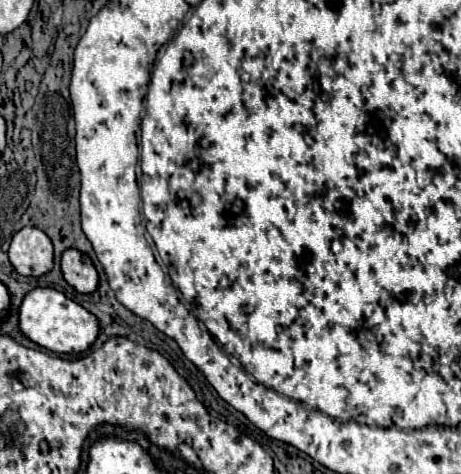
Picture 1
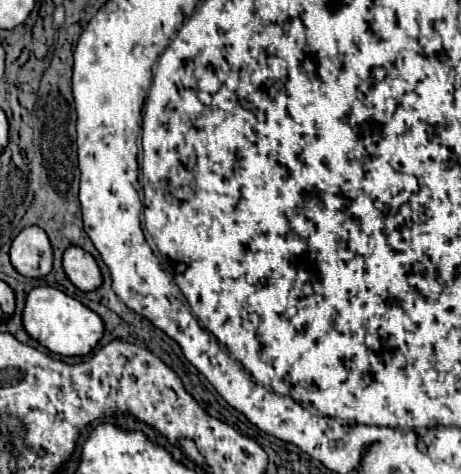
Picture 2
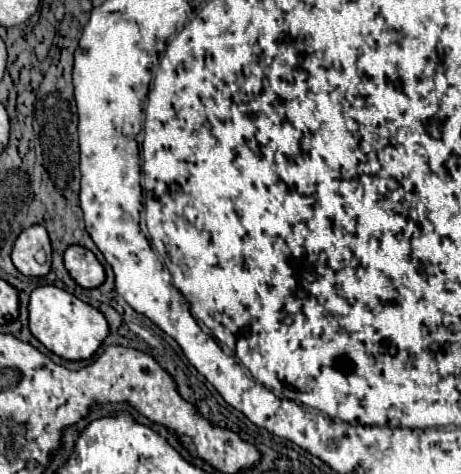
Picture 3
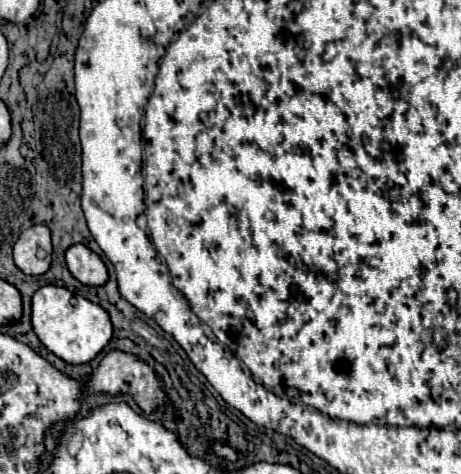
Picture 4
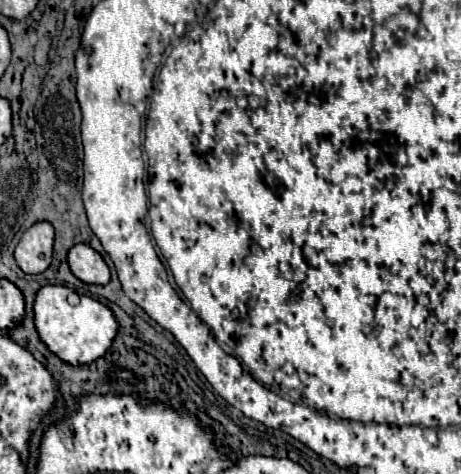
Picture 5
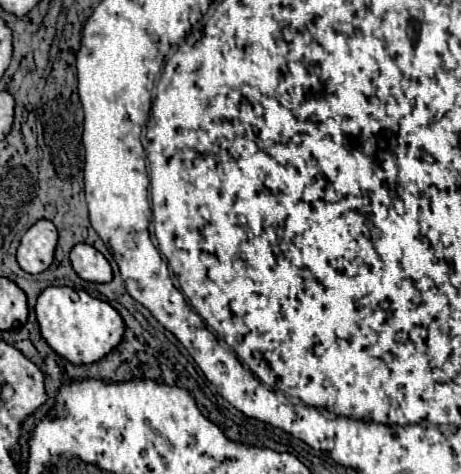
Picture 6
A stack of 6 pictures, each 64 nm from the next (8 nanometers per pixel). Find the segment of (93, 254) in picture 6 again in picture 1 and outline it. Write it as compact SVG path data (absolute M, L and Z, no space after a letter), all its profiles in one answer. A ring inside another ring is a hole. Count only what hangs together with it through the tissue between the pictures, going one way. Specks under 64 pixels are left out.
M68 248L62 254L62 272L64 280L82 294L90 294L98 288L98 272L90 256L76 248Z

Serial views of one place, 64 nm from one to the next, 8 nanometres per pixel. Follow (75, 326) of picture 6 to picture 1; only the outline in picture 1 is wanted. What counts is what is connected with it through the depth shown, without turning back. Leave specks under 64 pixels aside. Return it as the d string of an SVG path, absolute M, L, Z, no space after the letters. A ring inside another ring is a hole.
M34 288L30 290L20 306L20 330L36 344L56 352L56 354L80 354L86 352L100 334L98 318L66 298L54 288Z

